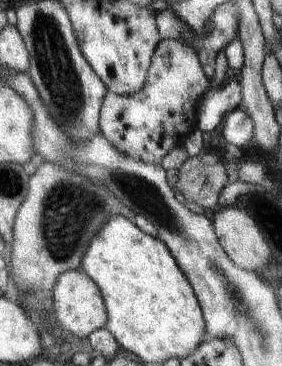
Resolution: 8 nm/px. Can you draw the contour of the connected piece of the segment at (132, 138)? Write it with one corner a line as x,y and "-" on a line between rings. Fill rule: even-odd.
161,40
155,49
148,71
149,79
146,80
143,89
133,95
122,96
107,90
99,114
99,129
105,139
110,141
113,147
121,151
123,155
133,157
135,161
161,166
161,161
168,152
183,144
184,140
198,129
197,105
203,93
209,91
212,85
201,67
197,51
183,40

